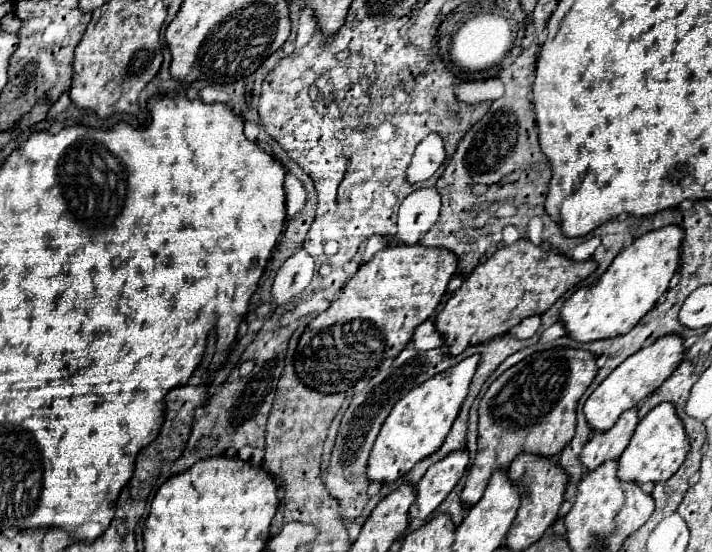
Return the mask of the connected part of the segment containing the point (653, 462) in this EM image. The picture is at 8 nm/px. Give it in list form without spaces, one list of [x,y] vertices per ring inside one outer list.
[[[670,403],[656,405],[644,419],[640,419],[634,437],[630,439],[626,451],[622,453],[618,477],[624,481],[636,481],[638,485],[648,481],[652,483],[666,481],[680,469],[688,453],[690,453],[690,441],[684,423],[676,413],[676,407]]]

